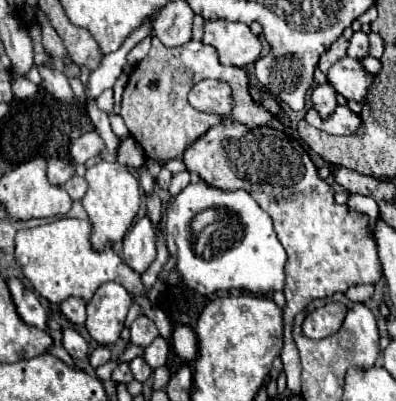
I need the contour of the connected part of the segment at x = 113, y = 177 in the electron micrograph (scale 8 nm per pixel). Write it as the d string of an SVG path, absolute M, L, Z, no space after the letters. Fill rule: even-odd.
M101 161L93 167L89 167L85 179L89 183L89 189L81 203L89 215L89 221L93 223L91 243L93 243L93 247L101 249L105 243L121 241L125 231L131 227L131 223L141 207L141 187L139 187L137 177L127 167L123 167L119 163L107 163L107 161Z

